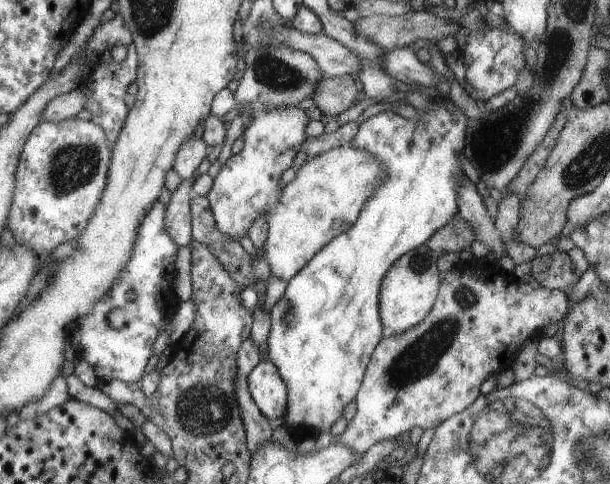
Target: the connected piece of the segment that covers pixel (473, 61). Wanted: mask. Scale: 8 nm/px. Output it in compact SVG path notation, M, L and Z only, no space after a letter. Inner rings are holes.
M486 26L484 30L471 31L466 44L457 47L456 52L461 55L466 65L465 82L472 87L474 96L485 102L492 95L514 84L516 74L520 72L524 63L522 50L526 48L526 42L510 32L502 32L496 28Z

